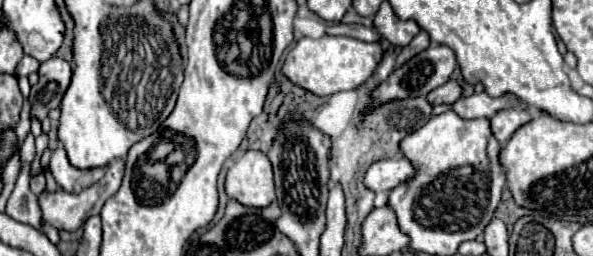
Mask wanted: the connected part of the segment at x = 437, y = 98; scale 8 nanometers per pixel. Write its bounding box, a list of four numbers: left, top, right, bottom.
[427,80,461,106]

